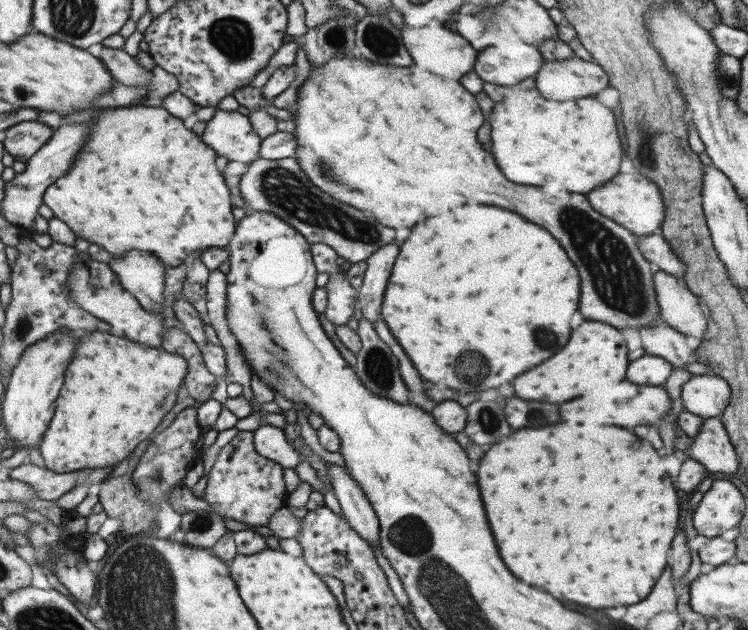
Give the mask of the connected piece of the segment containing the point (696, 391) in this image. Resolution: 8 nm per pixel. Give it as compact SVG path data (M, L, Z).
M693 375L682 386L682 400L688 412L704 418L719 417L730 404L732 389L718 375Z

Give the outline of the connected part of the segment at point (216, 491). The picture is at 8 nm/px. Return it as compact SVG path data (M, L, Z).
M238 431L236 436L217 455L207 475L208 486L202 498L212 506L212 511L223 517L260 528L268 526L270 516L287 504L286 484L283 480L283 466L260 456L253 443L253 432Z

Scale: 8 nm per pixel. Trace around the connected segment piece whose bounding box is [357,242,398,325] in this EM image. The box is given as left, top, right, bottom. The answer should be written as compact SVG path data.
M394 242L380 248L380 251L374 252L366 260L368 269L357 300L360 302L360 312L373 325L378 318L381 318L384 292L390 279L390 272L394 269L396 256L398 256L398 246Z

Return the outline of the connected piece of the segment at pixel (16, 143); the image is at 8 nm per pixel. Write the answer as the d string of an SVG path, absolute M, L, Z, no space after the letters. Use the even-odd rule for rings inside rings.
M40 120L19 122L10 126L2 142L4 148L14 160L28 162L54 134L55 129L48 127Z

